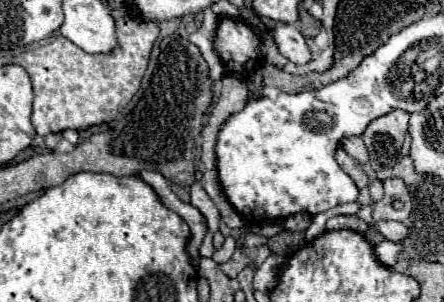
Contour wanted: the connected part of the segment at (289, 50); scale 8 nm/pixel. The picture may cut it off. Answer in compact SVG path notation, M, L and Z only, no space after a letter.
M277 25L271 33L275 37L275 43L277 43L281 55L285 55L295 65L305 65L305 63L309 63L313 59L311 51L309 51L309 47L305 43L305 37L297 27Z

